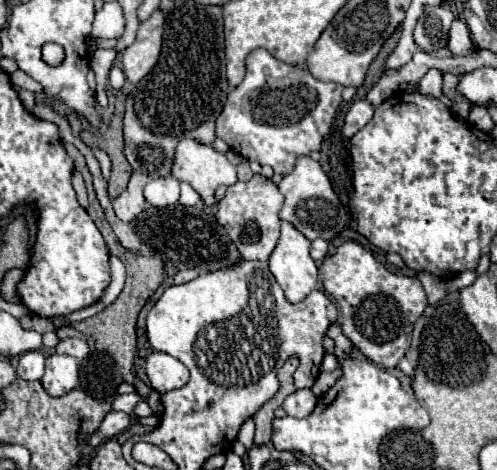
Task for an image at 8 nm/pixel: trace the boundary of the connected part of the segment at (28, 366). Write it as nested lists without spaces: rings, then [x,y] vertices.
[[[31,350],[31,352],[21,354],[17,374],[23,380],[41,380],[43,368],[45,368],[45,356],[39,350]]]

